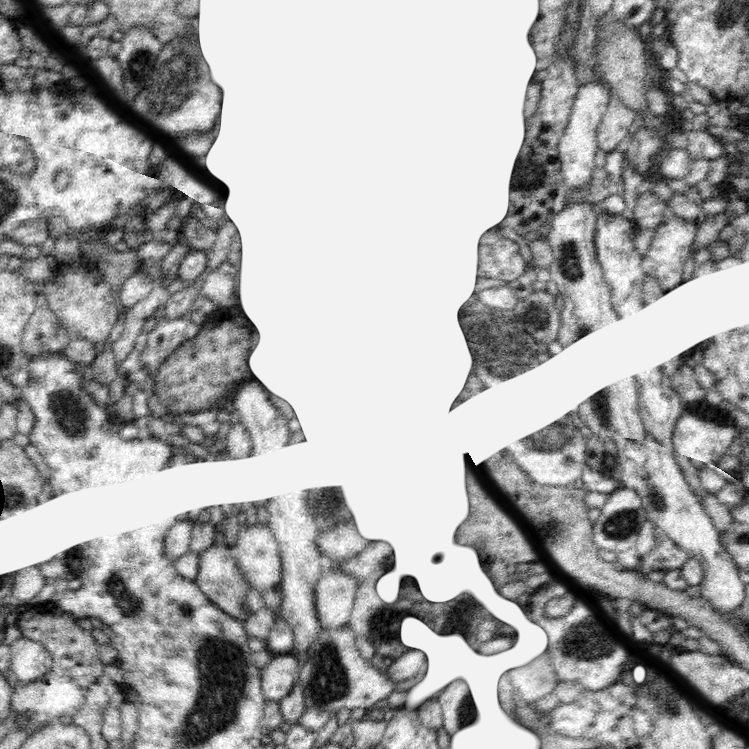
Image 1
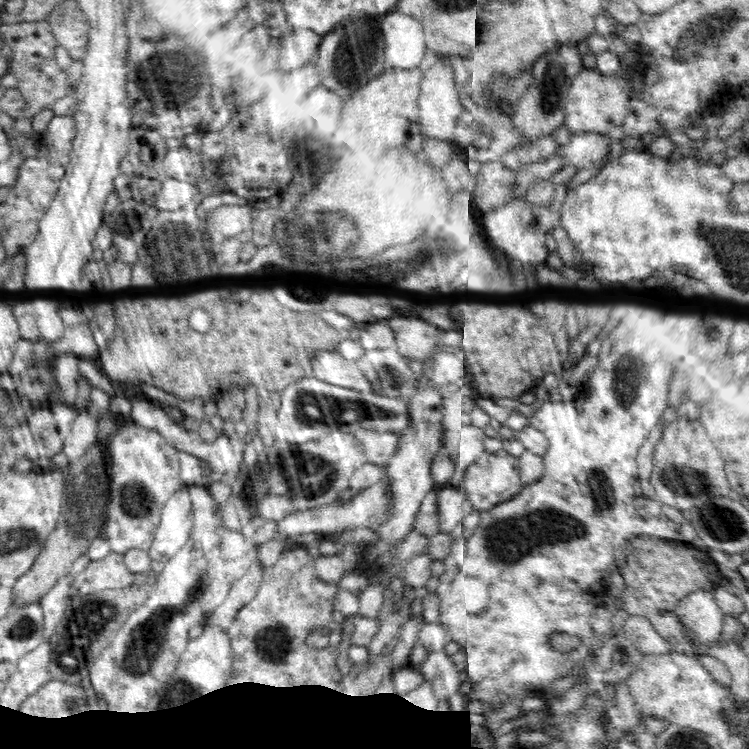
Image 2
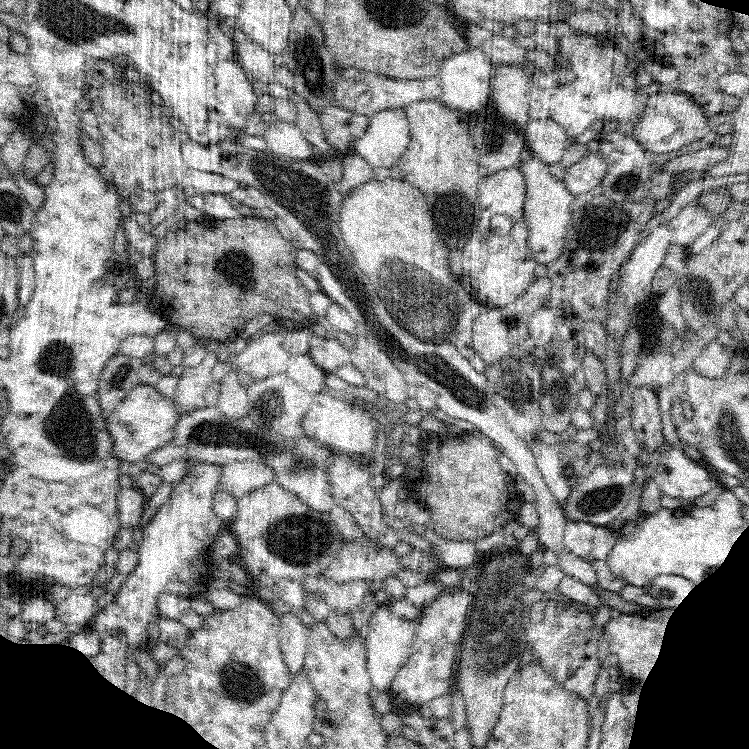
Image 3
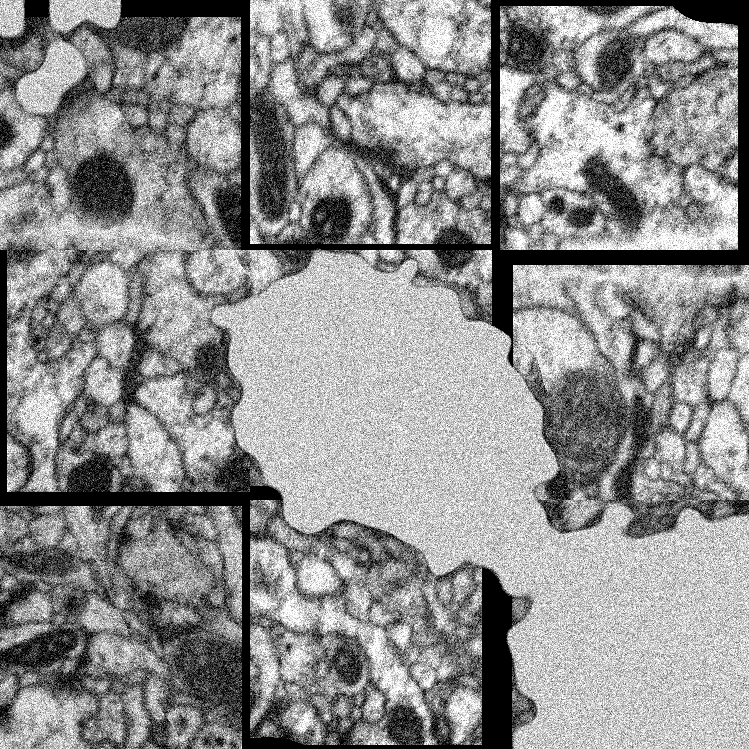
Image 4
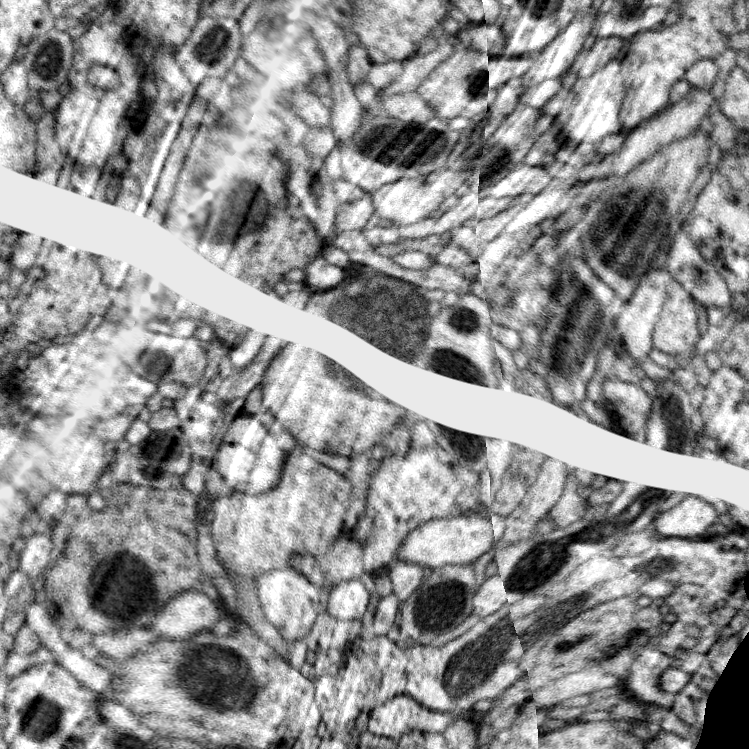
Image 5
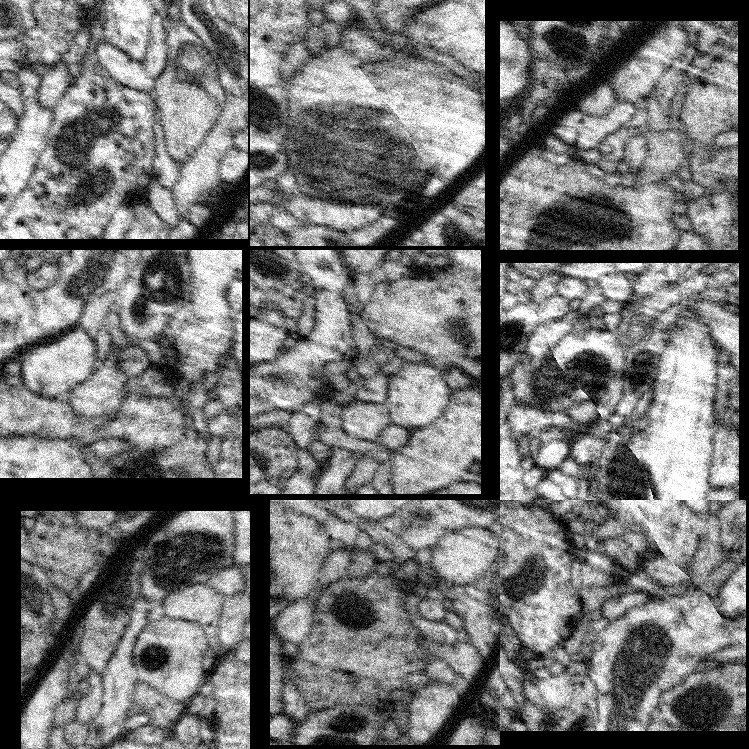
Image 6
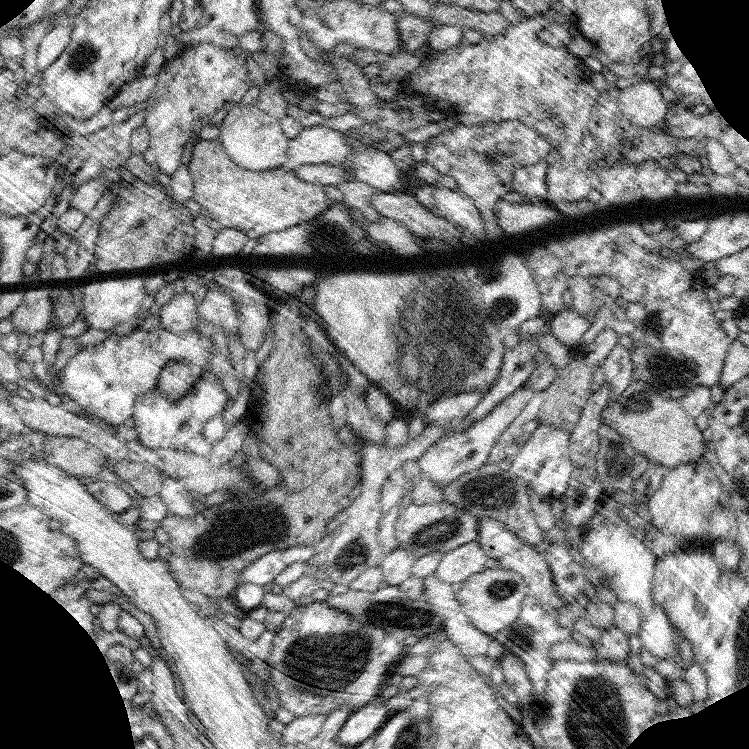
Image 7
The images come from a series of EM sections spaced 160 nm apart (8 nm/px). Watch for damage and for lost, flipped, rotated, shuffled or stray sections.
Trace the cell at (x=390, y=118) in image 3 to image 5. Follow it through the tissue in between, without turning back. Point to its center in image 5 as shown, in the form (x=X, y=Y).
(x=246, y=454)

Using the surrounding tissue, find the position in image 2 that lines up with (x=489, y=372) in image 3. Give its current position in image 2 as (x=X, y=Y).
(x=205, y=263)

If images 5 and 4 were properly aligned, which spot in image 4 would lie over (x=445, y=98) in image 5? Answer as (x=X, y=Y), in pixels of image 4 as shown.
(x=327, y=186)

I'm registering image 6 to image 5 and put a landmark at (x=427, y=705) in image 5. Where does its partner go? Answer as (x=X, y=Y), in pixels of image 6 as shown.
(x=679, y=601)

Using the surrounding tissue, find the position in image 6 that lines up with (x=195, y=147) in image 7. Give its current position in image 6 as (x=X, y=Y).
(x=470, y=369)

